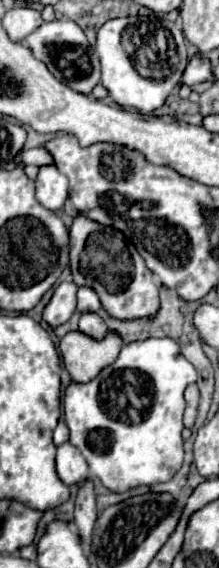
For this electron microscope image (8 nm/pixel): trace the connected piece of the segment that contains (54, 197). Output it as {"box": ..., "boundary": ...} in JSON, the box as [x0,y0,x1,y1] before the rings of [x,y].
{"box":[36,165,68,211],"boundary":[[[54,165],[40,167],[36,179],[36,197],[50,211],[62,209],[68,197],[68,179]]]}

